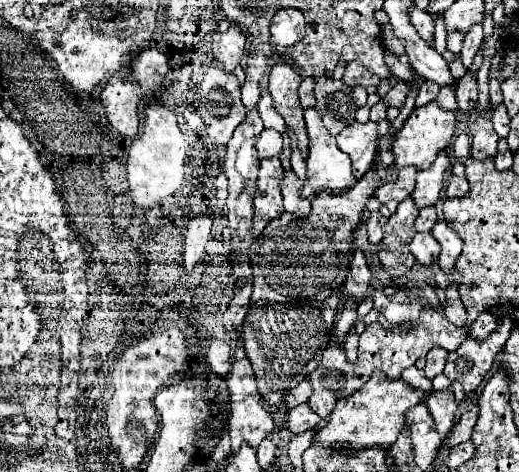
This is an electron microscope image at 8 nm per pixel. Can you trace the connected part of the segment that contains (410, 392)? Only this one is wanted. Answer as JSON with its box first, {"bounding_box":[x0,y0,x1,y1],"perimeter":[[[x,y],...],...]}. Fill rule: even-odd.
{"bounding_box":[314,372,422,452],"perimeter":[[[372,372],[372,378],[352,396],[340,398],[330,414],[330,420],[324,428],[314,432],[314,440],[324,448],[332,448],[334,452],[358,452],[364,448],[380,446],[390,450],[398,434],[402,432],[402,412],[410,410],[422,400],[422,392],[406,386],[402,380],[388,380],[382,372]]]}

